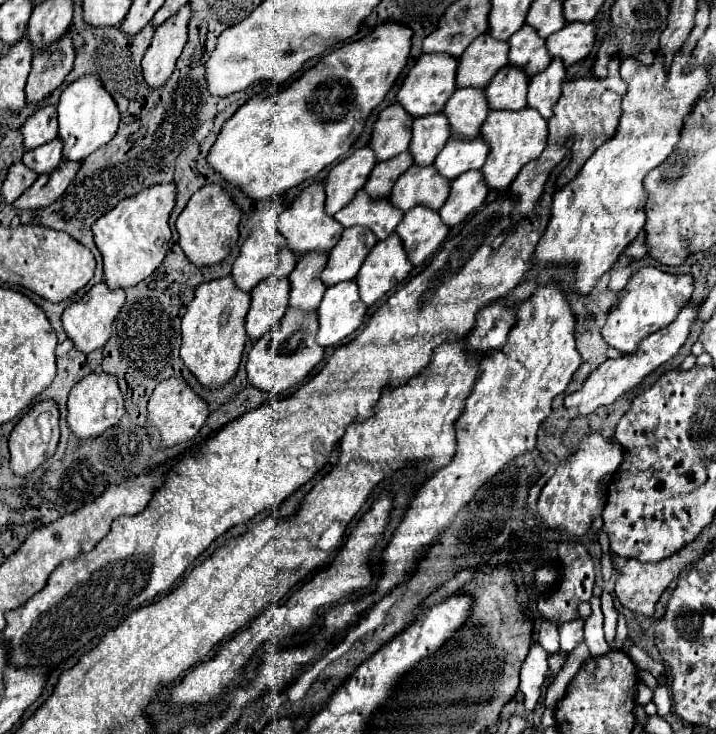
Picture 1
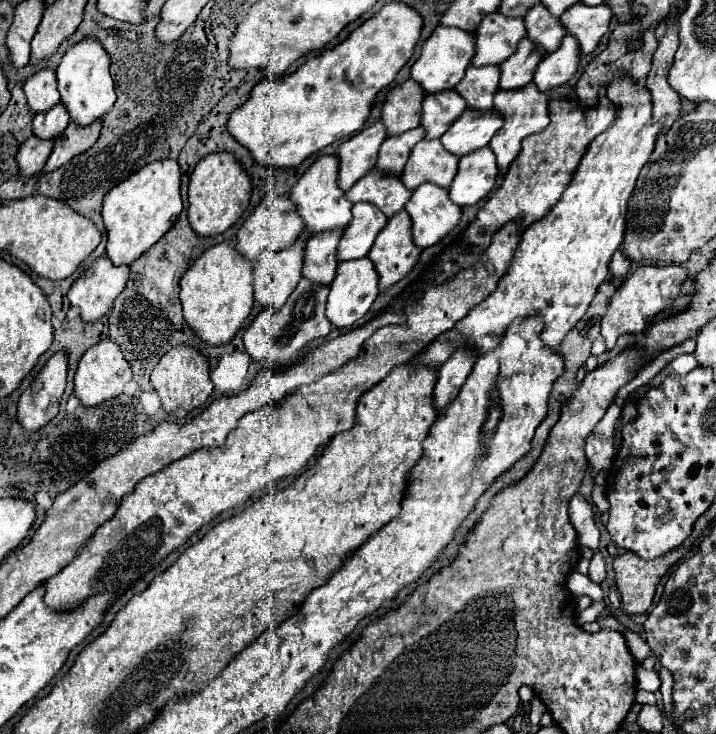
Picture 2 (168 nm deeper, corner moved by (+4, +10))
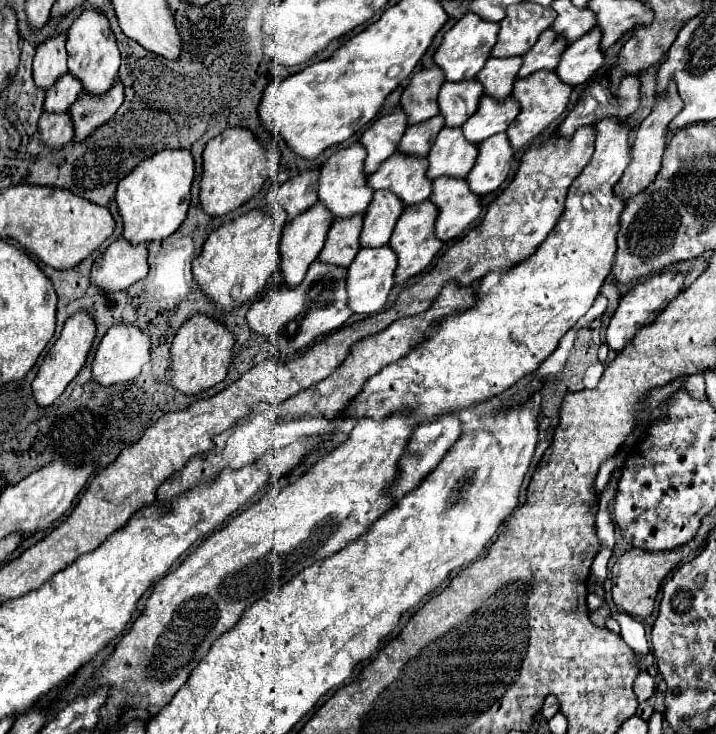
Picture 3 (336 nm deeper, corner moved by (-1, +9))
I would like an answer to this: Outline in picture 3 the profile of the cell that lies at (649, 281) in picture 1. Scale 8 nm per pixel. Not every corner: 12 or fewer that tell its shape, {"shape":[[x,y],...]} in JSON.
{"shape":[[652,274],[618,302],[606,344],[620,352],[682,292],[684,276]]}

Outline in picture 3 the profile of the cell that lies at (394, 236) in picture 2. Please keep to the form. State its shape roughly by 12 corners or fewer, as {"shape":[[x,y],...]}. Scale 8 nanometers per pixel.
{"shape":[[406,206],[388,246],[398,256],[394,282],[424,272],[442,242],[436,206]]}

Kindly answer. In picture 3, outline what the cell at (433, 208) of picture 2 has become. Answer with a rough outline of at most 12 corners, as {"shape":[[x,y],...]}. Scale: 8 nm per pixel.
{"shape":[[436,178],[434,234],[444,244],[480,214],[466,180]]}

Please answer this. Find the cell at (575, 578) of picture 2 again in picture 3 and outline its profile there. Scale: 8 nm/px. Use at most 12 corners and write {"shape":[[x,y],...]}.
{"shape":[[610,610],[620,636],[640,658],[648,656],[642,622]]}

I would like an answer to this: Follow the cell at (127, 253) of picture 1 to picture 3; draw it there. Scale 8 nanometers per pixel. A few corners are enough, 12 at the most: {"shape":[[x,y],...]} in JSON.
{"shape":[[162,150],[122,180],[124,240],[172,236],[186,218],[194,160]]}

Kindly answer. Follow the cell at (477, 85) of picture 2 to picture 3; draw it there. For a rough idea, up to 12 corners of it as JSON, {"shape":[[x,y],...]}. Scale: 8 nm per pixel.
{"shape":[[488,58],[476,80],[504,100],[522,58]]}

